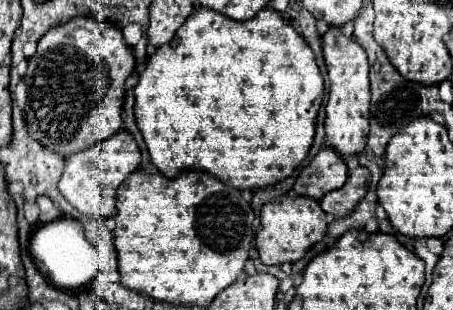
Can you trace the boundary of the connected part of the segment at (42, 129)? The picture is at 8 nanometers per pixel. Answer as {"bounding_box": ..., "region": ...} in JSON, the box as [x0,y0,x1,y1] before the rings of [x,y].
{"bounding_box":[25,16,135,156],"region":[[[75,16],[63,26],[41,36],[37,52],[29,58],[25,74],[27,106],[25,122],[29,136],[69,156],[91,148],[121,130],[125,80],[133,72],[135,58],[121,30],[111,22]]]}

